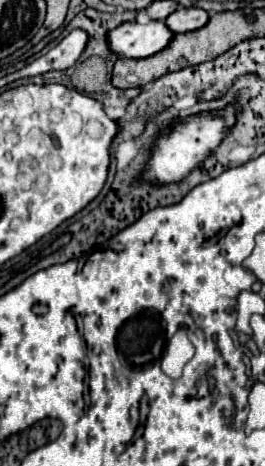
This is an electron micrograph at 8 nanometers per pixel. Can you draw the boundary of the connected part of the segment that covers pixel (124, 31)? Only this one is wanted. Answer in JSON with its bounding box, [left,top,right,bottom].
[108,21,174,59]

